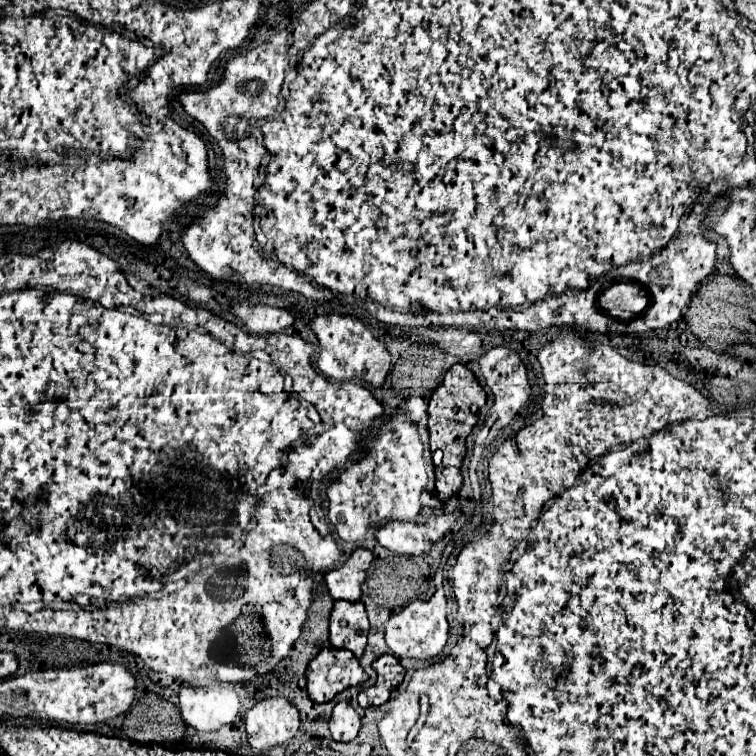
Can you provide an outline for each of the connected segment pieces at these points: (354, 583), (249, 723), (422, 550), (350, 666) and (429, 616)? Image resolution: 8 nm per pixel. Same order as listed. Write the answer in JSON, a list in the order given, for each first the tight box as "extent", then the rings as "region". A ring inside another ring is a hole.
[{"extent":[324,549,372,603],"region":[[[356,549],[342,567],[328,571],[324,579],[326,579],[332,599],[336,599],[336,601],[344,599],[350,603],[360,601],[362,583],[366,581],[366,571],[368,571],[370,563],[372,563],[372,551]]]},{"extent":[246,697,300,753],"region":[[[270,697],[246,711],[246,733],[252,749],[264,753],[296,737],[300,727],[298,709],[284,697]]]},{"extent":[376,521,426,557],"region":[[[392,521],[376,531],[376,539],[382,547],[400,553],[420,557],[426,555],[426,537],[422,523],[406,523],[406,521]]]},{"extent":[308,649,368,703],"region":[[[322,649],[308,665],[308,695],[314,703],[332,701],[352,685],[362,685],[368,675],[348,649]]]},{"extent":[386,587,448,659],"region":[[[444,587],[436,589],[430,599],[416,599],[410,605],[406,605],[400,613],[392,615],[386,625],[386,643],[392,649],[392,653],[402,657],[414,657],[414,659],[434,659],[442,653],[448,639],[448,619],[446,619],[446,595]]]}]

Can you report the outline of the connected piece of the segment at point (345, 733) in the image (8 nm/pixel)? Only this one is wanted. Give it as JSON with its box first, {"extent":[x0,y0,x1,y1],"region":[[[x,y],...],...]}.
{"extent":[330,701,360,743],"region":[[[340,701],[334,711],[332,711],[332,717],[330,717],[330,733],[336,741],[342,741],[342,743],[348,743],[352,739],[356,739],[360,731],[360,717],[358,713],[346,703],[346,701]]]}

